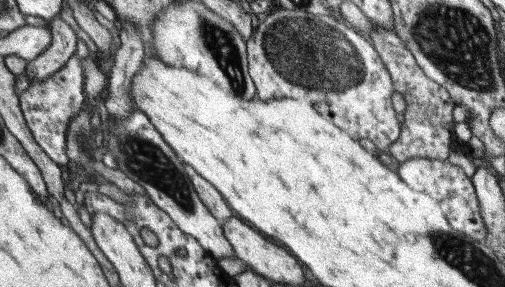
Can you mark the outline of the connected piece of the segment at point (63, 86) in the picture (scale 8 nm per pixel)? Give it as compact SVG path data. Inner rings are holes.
M78 39L78 48L75 55L67 61L67 65L57 71L55 75L30 82L29 87L21 95L22 109L26 118L28 128L31 129L32 137L40 148L52 158L52 161L65 165L68 163L66 148L69 147L69 140L66 133L70 131L72 120L78 117L84 103L84 70L80 61L93 56L88 45Z

